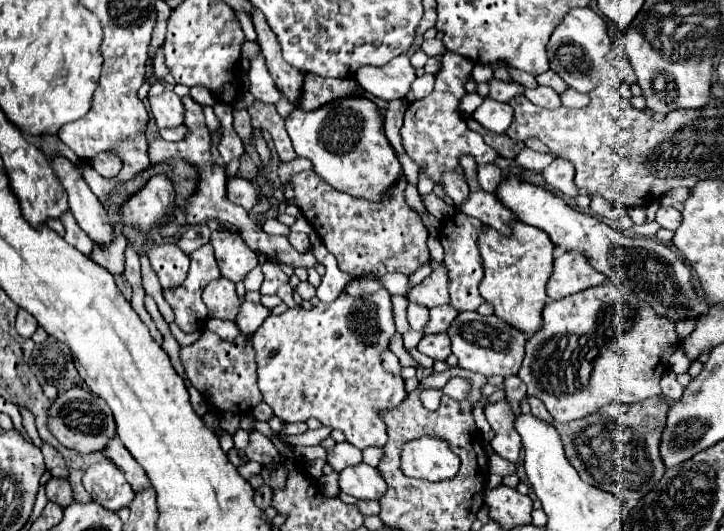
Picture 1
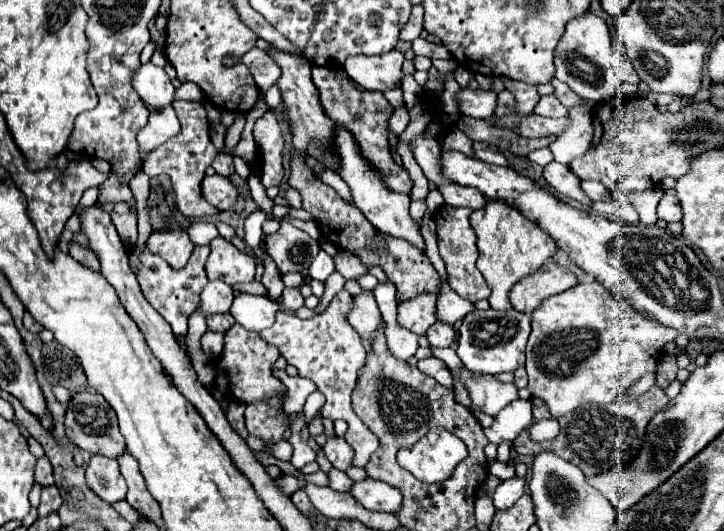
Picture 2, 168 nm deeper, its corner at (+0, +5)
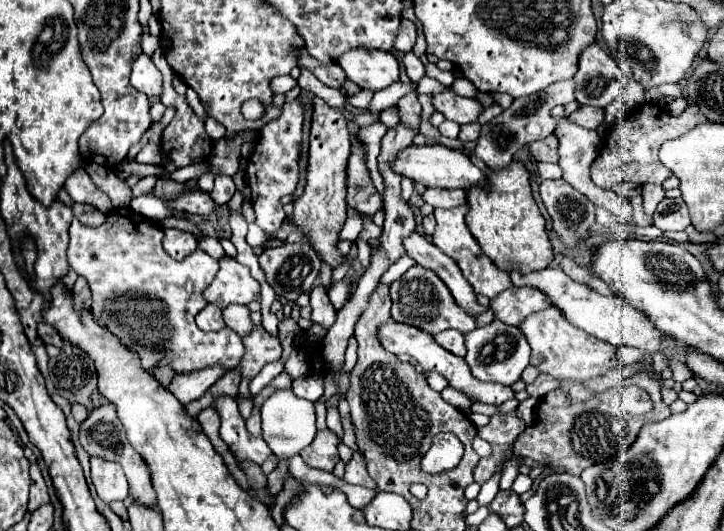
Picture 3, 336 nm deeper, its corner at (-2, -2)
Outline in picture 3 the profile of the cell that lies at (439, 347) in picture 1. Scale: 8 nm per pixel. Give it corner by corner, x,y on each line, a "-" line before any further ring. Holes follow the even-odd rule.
447,329
447,331
443,331
443,333
437,333
435,337
433,337
443,349
447,349
447,351
451,351
453,355
459,355
459,357
465,357
465,339
463,339
463,333
459,333
459,331
451,331
451,329

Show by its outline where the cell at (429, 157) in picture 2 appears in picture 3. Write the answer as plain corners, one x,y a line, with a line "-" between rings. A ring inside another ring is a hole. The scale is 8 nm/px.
409,93
399,99
399,117
401,123
407,125
407,129
413,129
419,133
421,127
421,105
417,101
417,93

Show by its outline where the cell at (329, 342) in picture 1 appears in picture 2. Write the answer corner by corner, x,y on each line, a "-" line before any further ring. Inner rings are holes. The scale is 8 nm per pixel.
341,290
339,294
335,294
335,298
331,300
329,308
323,314
317,314
309,320
301,320
297,316
277,312
275,324
259,334
265,342
279,348
279,352
287,360
287,364
293,364
301,376
311,378
317,384
317,388
325,394
327,402
321,408
321,416
331,418
331,420
341,418
349,424
343,438
355,450
353,466
363,468
369,462
371,454
377,450
379,442
377,442
377,436
373,432
369,432
369,428
353,414
353,408
351,408
351,392
355,386
357,370
363,366
367,352
361,344
359,334
347,322
349,310
351,310
351,294
347,290

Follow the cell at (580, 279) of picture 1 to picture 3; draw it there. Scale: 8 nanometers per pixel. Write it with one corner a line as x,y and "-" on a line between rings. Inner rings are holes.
511,287
491,299
491,309
495,317
507,325
519,325
531,313
537,313
545,307
549,307
547,297
543,299
543,293
531,287

